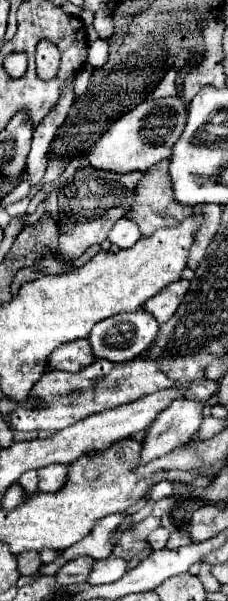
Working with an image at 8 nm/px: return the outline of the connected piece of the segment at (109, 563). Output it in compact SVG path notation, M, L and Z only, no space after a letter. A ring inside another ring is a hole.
M108 557L102 561L96 561L92 575L88 577L88 583L92 585L102 585L102 583L114 583L124 575L124 559L116 559L116 557Z

